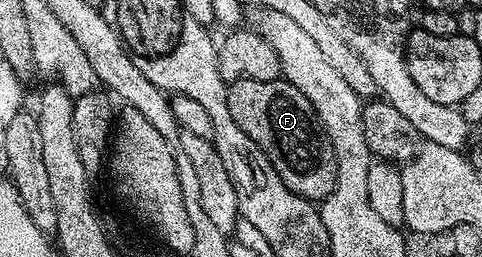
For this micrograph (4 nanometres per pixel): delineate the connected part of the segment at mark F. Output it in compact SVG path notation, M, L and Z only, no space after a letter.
M282 78L269 82L233 80L227 84L227 101L233 122L261 146L290 192L312 202L321 202L331 193L337 182L337 158L309 98L297 86Z

